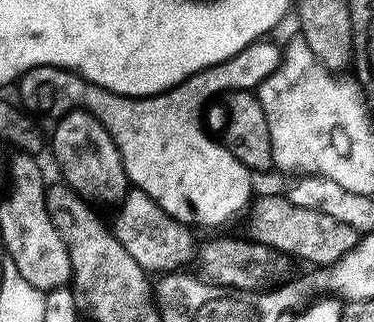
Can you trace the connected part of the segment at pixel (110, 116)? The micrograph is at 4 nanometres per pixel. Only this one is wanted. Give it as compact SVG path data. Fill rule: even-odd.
M260 40L258 42L250 42L245 48L241 48L241 52L237 52L233 56L229 56L229 60L224 62L218 62L213 64L209 68L204 70L198 70L193 76L189 76L181 84L171 87L170 90L162 94L152 94L150 98L131 98L127 94L118 94L112 90L107 90L104 86L98 86L96 82L90 82L87 78L84 78L82 74L76 74L73 70L65 70L62 66L38 66L32 70L26 70L23 73L22 78L18 79L17 87L19 86L19 98L18 101L22 103L28 111L35 112L35 109L39 109L41 113L48 114L51 120L58 120L63 117L64 113L68 110L80 109L87 110L93 116L97 116L97 120L101 120L101 124L105 124L105 128L109 132L109 136L113 136L113 140L117 144L117 148L121 152L121 160L125 164L125 172L127 173L128 183L134 189L145 192L156 202L161 209L169 216L173 216L177 221L183 223L184 226L190 226L192 228L198 228L198 226L223 226L230 218L235 218L243 209L248 209L249 203L252 201L253 193L251 194L251 178L253 178L252 171L247 169L245 164L241 164L241 160L237 160L229 153L226 145L222 141L210 138L209 135L203 131L203 118L199 113L203 110L203 105L210 100L214 94L219 96L226 95L229 90L250 90L254 91L260 84L265 81L274 70L278 69L283 60L283 50L281 46L278 46L275 42L267 42L271 40Z

